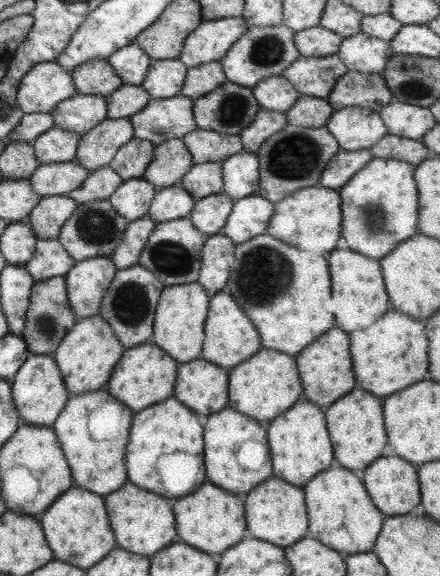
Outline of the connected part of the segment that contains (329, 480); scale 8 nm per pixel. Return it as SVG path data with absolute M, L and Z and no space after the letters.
M329 467L305 485L307 531L305 538L317 539L329 549L346 556L349 553L367 553L373 549L381 531L381 512L373 507L363 483L343 467Z

